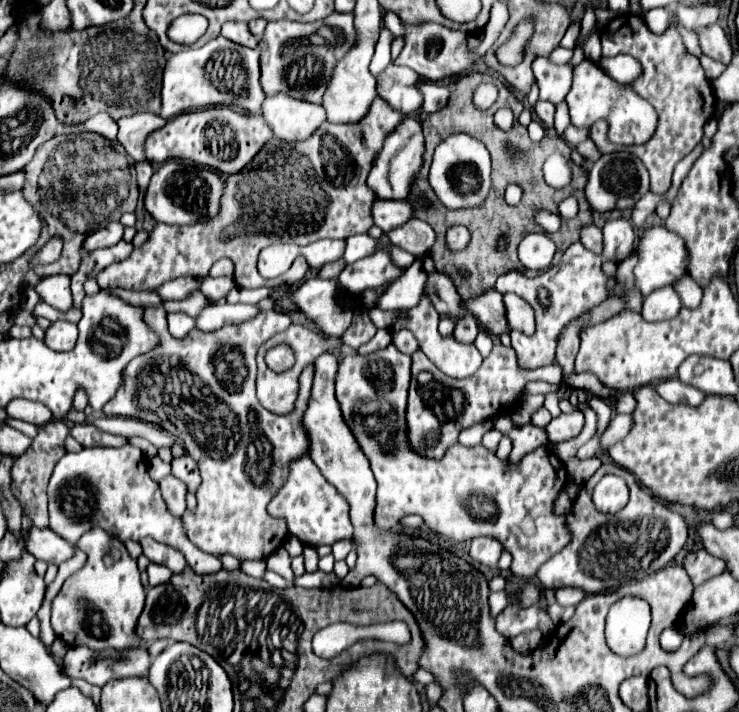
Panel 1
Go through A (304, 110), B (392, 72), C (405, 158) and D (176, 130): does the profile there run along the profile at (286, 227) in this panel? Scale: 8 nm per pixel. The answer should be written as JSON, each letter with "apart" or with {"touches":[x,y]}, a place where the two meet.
{"A":{"touches":[298,140]},"B":{"touches":[390,105]},"C":{"touches":[375,156]},"D":{"touches":[252,157]}}

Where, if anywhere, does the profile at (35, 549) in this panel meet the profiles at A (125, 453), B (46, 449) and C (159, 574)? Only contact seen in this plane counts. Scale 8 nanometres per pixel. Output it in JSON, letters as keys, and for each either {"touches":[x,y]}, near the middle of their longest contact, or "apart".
{"A":{"touches":[61,536]},"B":{"touches":[40,527]},"C":"apart"}

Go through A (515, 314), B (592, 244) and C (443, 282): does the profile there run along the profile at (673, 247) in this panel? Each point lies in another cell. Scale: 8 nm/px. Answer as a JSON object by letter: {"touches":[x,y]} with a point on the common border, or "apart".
{"A":"apart","B":"apart","C":"apart"}

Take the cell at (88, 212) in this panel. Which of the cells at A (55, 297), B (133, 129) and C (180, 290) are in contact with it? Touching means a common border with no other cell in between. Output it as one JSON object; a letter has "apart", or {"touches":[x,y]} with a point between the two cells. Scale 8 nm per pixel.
{"A":{"touches":[56,274]},"B":{"touches":[125,151]},"C":"apart"}

